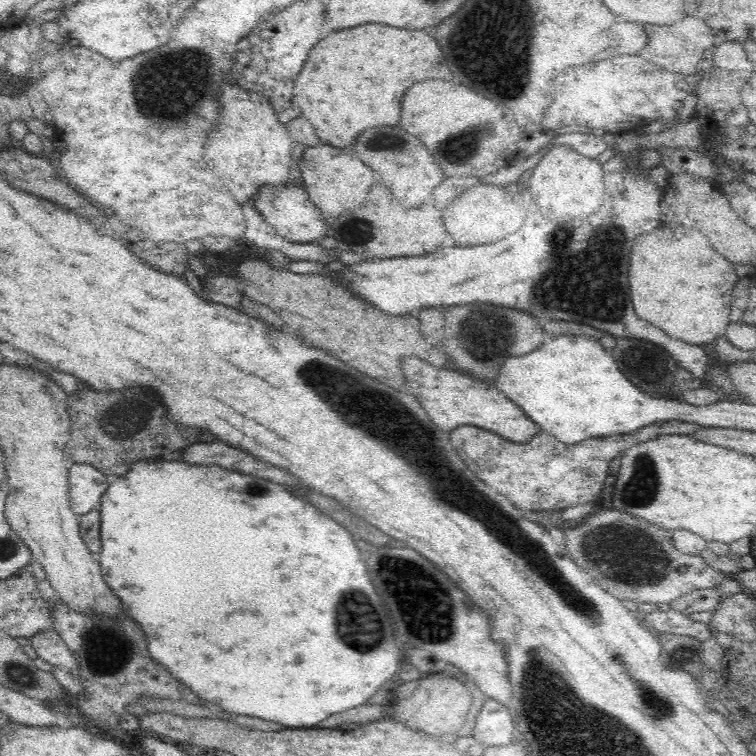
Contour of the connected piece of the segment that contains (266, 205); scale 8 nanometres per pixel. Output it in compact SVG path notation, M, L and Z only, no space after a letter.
M296 180L290 181L284 186L264 186L260 188L260 192L254 196L252 202L257 212L266 219L270 226L276 228L278 236L282 236L290 242L298 242L298 244L310 244L317 242L326 236L326 222L320 214L320 210L311 202L306 189Z

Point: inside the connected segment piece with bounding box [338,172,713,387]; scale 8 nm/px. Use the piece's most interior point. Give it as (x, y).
(551, 279)

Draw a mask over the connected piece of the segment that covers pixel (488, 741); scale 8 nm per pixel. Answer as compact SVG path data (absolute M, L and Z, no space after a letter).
M488 700L484 708L478 712L478 718L470 718L470 722L476 722L476 724L469 724L466 730L474 730L473 737L486 746L506 746L514 740L514 720L508 708L502 704L496 704L496 700Z

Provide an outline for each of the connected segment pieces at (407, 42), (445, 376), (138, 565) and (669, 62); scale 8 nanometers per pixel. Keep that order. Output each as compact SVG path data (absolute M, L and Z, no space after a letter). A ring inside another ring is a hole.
M362 24L342 32L330 31L328 36L310 50L301 72L294 86L294 102L312 122L318 138L334 148L354 148L362 130L368 130L372 126L396 126L400 122L404 92L412 84L426 78L454 78L444 62L440 46L432 36L428 36L424 30L404 30L386 24Z
M406 356L402 362L402 370L408 388L412 390L414 396L418 396L430 420L442 430L454 430L460 424L472 424L472 426L492 430L512 442L528 442L532 440L532 436L538 434L538 426L532 420L528 420L528 416L518 404L514 404L502 392L490 388L480 380L472 380L454 370L438 370L416 356Z
M142 460L132 466L128 476L114 482L102 496L102 546L100 566L106 584L128 606L128 616L136 620L148 640L150 656L164 664L172 676L188 686L200 698L222 706L224 710L240 716L256 716L274 722L275 728L284 726L308 726L322 724L328 716L362 706L381 688L392 682L400 664L400 650L394 642L392 622L386 608L376 594L370 574L360 558L358 546L352 542L352 534L338 526L332 518L322 516L314 506L302 498L294 498L284 486L256 476L228 472L220 466L190 466L184 462L152 462ZM360 642L376 642L376 646L360 648Z
M684 18L682 22L672 24L672 26L646 24L644 28L648 34L648 44L646 44L646 48L640 50L640 56L670 72L680 72L680 74L698 72L698 64L700 64L704 52L714 44L714 34L712 34L710 26L706 26L706 22L702 22L700 18Z

